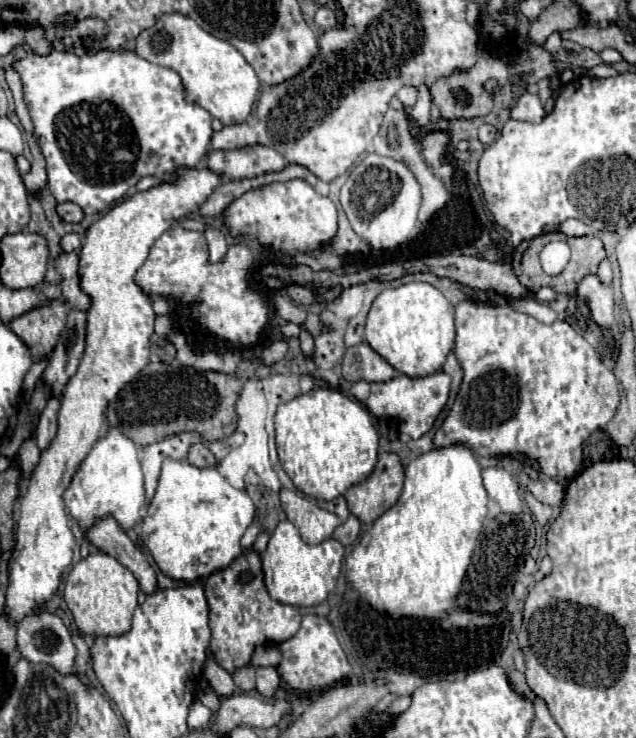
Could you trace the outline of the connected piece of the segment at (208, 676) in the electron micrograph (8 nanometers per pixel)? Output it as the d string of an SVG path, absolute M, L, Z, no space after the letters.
M209 654L209 660L205 664L205 680L213 686L213 690L223 698L223 696L231 696L235 692L235 684L233 684L233 678L229 672L225 672L217 662L213 662L211 654Z

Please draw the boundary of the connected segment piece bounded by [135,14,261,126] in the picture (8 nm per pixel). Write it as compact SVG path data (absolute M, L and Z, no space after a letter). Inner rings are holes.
M163 14L157 24L137 36L137 54L153 64L175 70L187 90L187 100L203 106L225 126L243 122L259 96L261 82L247 60L225 40L205 32L195 20L183 14Z

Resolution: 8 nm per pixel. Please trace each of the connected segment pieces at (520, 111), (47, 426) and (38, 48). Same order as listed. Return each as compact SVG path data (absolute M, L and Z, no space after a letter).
M525 92L510 111L510 118L532 123L539 123L543 116L545 116L545 110L541 100L537 98L537 95L529 94L529 92Z
M51 396L49 402L47 402L47 406L45 406L45 410L41 412L41 418L39 418L39 424L37 424L37 430L35 430L37 446L41 450L45 450L51 444L51 440L55 438L59 406L61 406L61 400L57 396Z
M25 26L25 40L27 40L29 48L37 54L49 54L49 50L51 50L51 44L43 36L41 26Z

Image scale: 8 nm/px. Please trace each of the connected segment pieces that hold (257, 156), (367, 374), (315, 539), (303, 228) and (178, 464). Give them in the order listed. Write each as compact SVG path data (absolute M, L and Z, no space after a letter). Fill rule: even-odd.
M263 144L237 150L215 150L207 156L209 170L231 178L253 178L265 172L283 170L285 166L283 156Z
M367 342L345 350L343 378L349 382L387 382L395 374L395 368L387 360L383 360Z
M283 490L281 506L289 522L299 528L301 538L311 546L331 538L333 530L343 522L337 514L321 510L319 506L313 506L309 500L295 496L293 492L287 490Z
M295 178L287 182L273 182L257 190L245 192L225 208L223 222L233 238L253 236L263 246L273 246L281 252L299 254L315 252L335 238L337 208L329 198L317 194L311 184Z
M167 458L139 536L165 576L193 582L227 568L241 554L241 536L253 514L255 504L249 494L233 488L217 468L197 468L187 460Z

